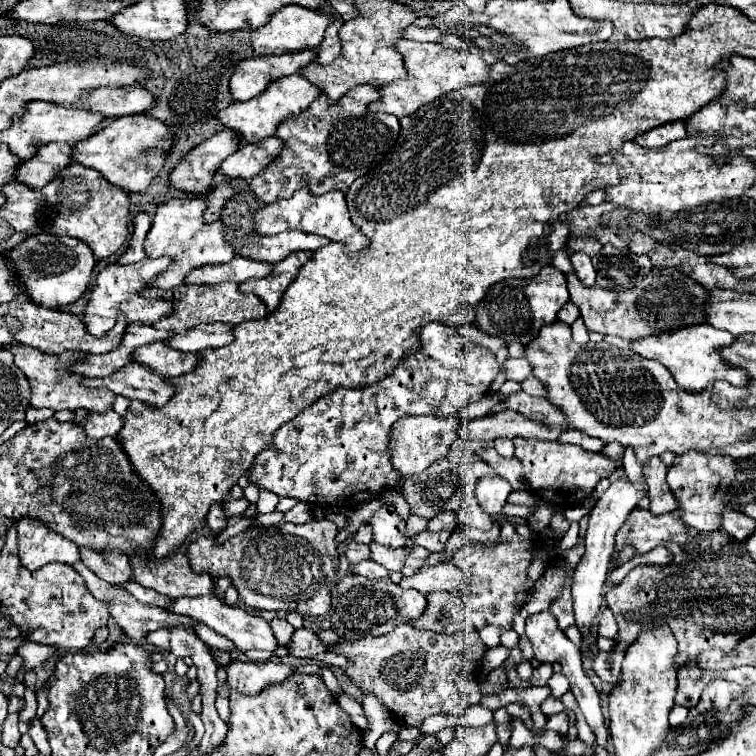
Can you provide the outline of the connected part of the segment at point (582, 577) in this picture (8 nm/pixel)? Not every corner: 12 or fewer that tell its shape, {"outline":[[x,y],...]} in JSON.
{"outline":[[614,481],[590,513],[572,597],[586,633],[600,613],[616,533],[644,497]]}

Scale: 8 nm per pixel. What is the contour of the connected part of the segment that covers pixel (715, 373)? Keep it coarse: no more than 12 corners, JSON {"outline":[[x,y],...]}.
{"outline":[[702,323],[636,341],[632,349],[660,361],[680,389],[710,381],[750,383],[748,371],[720,353],[732,333]]}

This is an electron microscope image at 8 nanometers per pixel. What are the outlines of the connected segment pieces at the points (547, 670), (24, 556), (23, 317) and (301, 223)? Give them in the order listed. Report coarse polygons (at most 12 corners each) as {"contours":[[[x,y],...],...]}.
{"contours":[[[548,663],[534,669],[532,685],[546,685],[552,677]],[[38,519],[18,521],[26,569],[80,561],[80,547]],[[16,299],[16,339],[50,355],[78,349],[82,317]],[[296,191],[254,213],[262,235],[302,231],[342,241],[370,239],[350,219],[342,191]]]}

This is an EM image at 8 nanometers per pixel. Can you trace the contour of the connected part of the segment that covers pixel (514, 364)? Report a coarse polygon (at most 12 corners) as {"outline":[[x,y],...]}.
{"outline":[[526,359],[506,361],[508,379],[522,383],[532,375]]}

